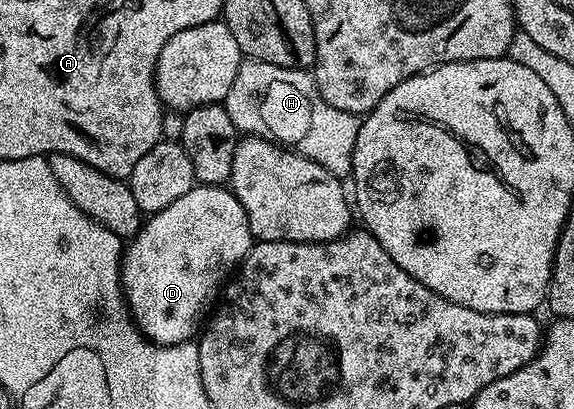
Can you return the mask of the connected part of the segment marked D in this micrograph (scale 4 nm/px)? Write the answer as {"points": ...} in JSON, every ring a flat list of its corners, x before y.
{"points":[[52,153,46,156,46,159,51,166,51,173,55,174,55,179,68,193,72,203,91,219,111,229,111,233,118,235,122,241,128,241,121,256,121,289,125,293,129,313,137,322,138,329,152,343,160,343,162,347,190,342,202,330,201,314,204,313,205,307,212,308,218,302,227,280,241,266,246,253,255,242,247,221,247,213,241,202,234,197,232,190,225,185,194,185,187,193,183,193,183,197,179,197,179,201,148,216,144,220,146,223,141,227,143,213,124,180,111,178,69,154]]}

